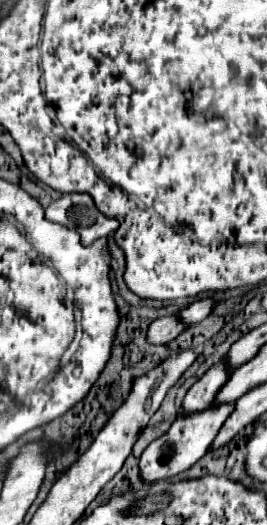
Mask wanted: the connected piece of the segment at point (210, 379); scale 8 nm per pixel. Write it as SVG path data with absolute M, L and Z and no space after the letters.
M218 362L216 366L212 366L186 392L186 396L182 400L182 414L194 414L194 412L202 412L202 410L210 408L212 396L216 396L216 388L220 388L220 384L224 384L224 380L228 380L228 376L230 374L224 372L224 364Z

